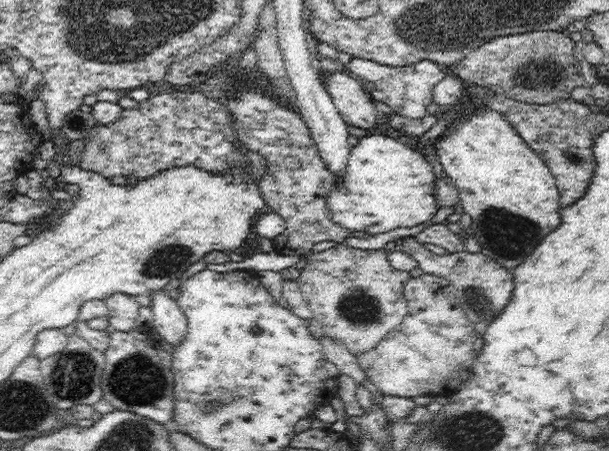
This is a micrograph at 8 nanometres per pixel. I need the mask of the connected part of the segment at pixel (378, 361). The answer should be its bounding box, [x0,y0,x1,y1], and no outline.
[358,273,476,398]

